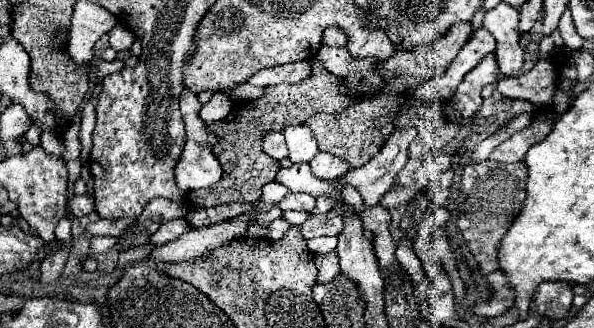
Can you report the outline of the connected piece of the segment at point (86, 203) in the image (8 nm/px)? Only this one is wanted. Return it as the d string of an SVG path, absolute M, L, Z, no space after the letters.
M83 194L83 196L73 196L69 200L69 210L75 218L81 218L81 216L91 214L95 210L95 206L93 206L93 200L87 194Z

